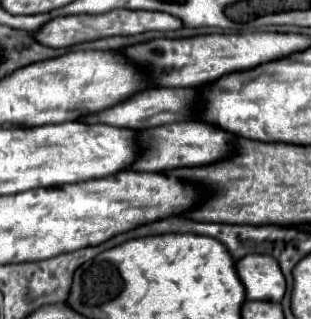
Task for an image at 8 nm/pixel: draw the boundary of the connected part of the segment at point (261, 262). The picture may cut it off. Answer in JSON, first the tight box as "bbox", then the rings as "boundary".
{"bbox":[237,254,287,302],"boundary":[[[247,254],[247,258],[237,262],[237,272],[245,284],[247,300],[281,302],[287,284],[275,258],[267,254]]]}

